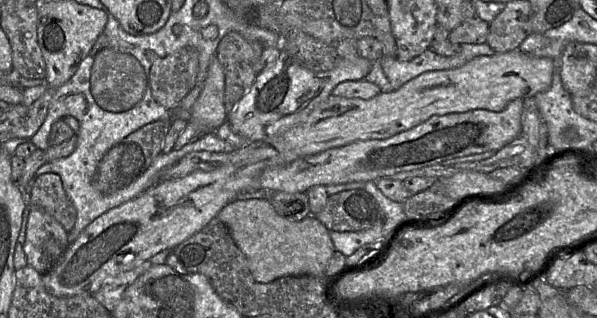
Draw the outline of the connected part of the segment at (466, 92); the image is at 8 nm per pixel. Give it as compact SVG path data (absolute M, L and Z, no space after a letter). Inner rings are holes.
M516 49L477 56L457 68L424 72L398 89L380 92L371 99L330 95L300 122L261 141L262 145L241 162L159 182L102 214L70 242L56 264L43 274L44 285L55 296L94 295L119 274L163 250L173 251L242 193L260 190L259 177L268 168L285 166L299 158L356 141L388 138L434 115L474 109L499 112L513 100L533 98L548 89L554 70L551 58Z

